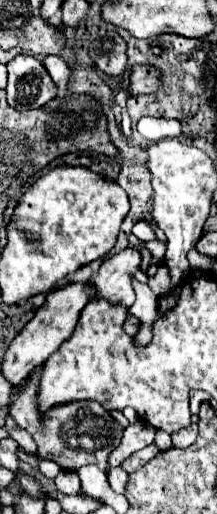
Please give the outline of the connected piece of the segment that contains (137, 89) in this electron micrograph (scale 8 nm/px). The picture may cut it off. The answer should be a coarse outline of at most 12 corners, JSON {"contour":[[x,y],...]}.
{"contour":[[133,66],[129,94],[139,96],[155,92],[155,68]]}

